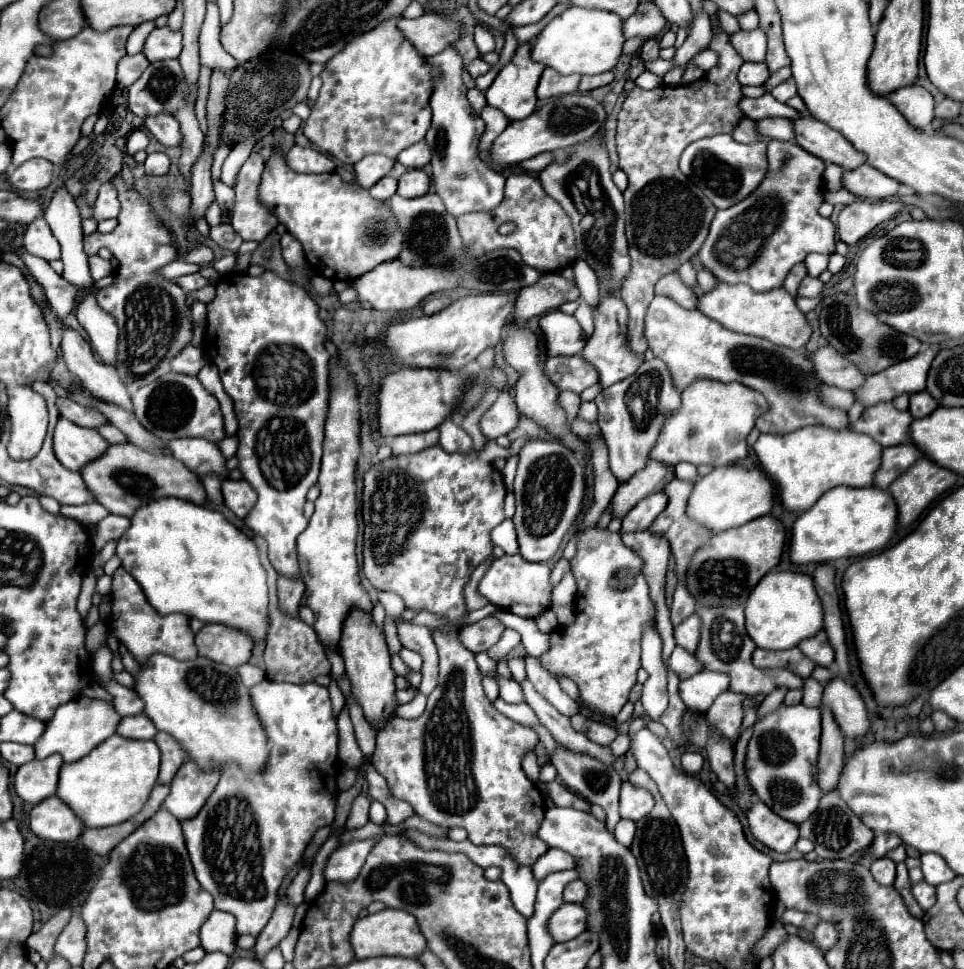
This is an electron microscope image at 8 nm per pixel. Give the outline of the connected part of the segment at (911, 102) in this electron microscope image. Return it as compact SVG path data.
M918 85L892 91L888 99L914 127L926 127L934 119L934 97Z

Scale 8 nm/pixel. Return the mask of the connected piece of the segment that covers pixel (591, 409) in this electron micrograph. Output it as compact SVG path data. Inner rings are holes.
M594 401L582 403L578 415L580 415L582 419L586 419L586 421L596 421L596 417L598 417L598 407L596 407L596 403L594 403Z

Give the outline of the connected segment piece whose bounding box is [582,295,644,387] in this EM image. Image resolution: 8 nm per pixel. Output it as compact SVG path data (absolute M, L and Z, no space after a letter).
M602 295L602 301L598 305L598 309L594 311L594 333L592 339L588 341L588 345L582 351L582 357L596 367L596 371L600 373L600 385L602 387L610 387L626 377L630 377L642 363L644 357L636 355L630 349L628 343L628 309L624 305L624 301L616 295Z

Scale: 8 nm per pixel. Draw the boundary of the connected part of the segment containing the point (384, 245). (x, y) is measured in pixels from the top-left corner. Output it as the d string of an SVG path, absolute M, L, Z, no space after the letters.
M276 145L272 149L274 151L266 161L266 169L260 181L260 203L264 203L264 207L268 207L268 211L272 211L278 217L278 221L286 225L288 233L292 233L302 243L306 261L316 275L322 275L330 281L350 281L374 269L378 263L396 259L400 255L402 233L396 227L396 219L392 219L392 213L386 207L382 207L380 201L372 199L366 189L344 183L336 173L296 173L288 167L284 153Z

